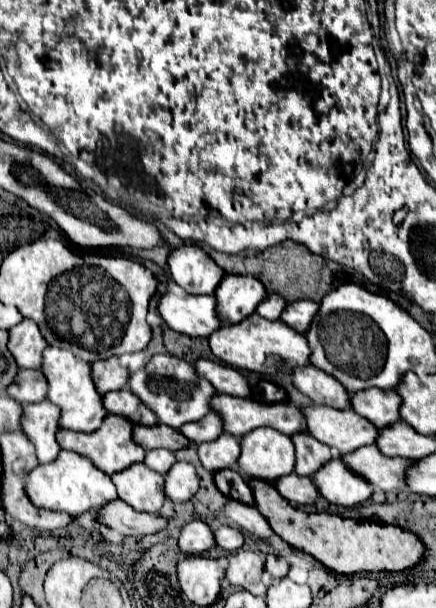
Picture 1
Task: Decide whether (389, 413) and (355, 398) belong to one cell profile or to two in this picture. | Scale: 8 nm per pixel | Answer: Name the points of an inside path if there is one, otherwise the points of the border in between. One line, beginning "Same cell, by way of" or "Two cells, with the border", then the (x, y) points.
Same cell, by way of (373, 411)

